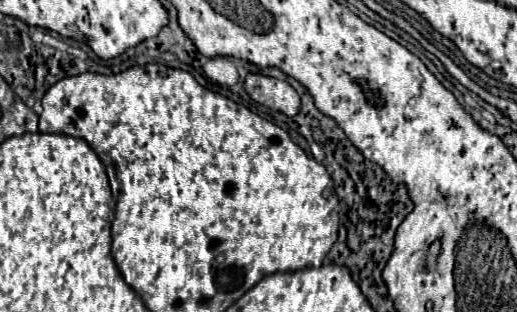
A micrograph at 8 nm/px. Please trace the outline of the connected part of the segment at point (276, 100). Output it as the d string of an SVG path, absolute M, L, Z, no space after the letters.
M249 74L245 78L245 90L257 104L263 104L271 110L279 110L287 116L295 116L301 108L299 94L285 80L261 74Z

